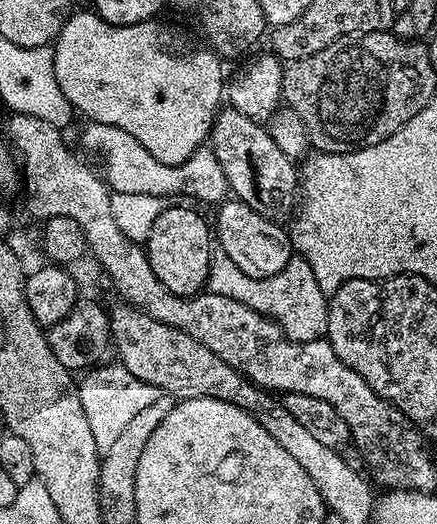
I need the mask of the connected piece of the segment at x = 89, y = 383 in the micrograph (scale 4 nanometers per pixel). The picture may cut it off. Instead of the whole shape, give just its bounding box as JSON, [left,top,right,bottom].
[78,362,160,453]

